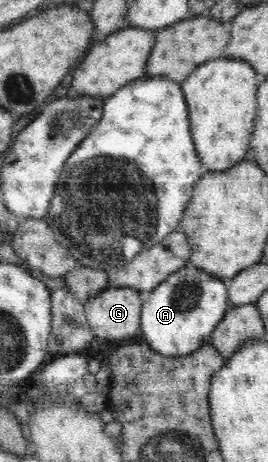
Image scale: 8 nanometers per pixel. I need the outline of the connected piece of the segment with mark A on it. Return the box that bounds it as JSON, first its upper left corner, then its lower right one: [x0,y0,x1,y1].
[140,264,230,358]

